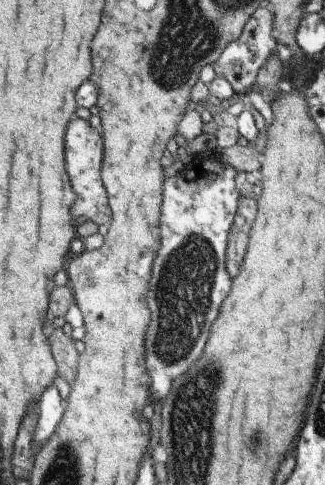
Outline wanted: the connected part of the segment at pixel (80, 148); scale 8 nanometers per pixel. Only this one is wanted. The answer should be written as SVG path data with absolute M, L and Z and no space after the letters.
M73 118L67 124L67 132L65 132L65 170L67 170L67 176L71 180L71 188L75 192L75 202L71 206L71 216L87 218L87 220L91 220L97 226L100 224L107 226L111 220L111 212L100 177L101 165L101 136L89 126L87 120Z

